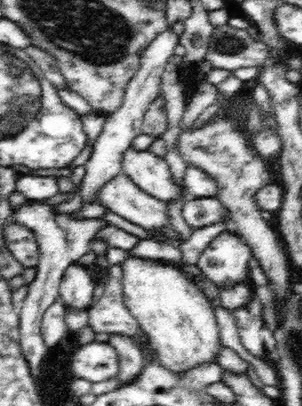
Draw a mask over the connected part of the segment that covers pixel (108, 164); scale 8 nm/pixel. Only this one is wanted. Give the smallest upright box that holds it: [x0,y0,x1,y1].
[80,28,178,203]

